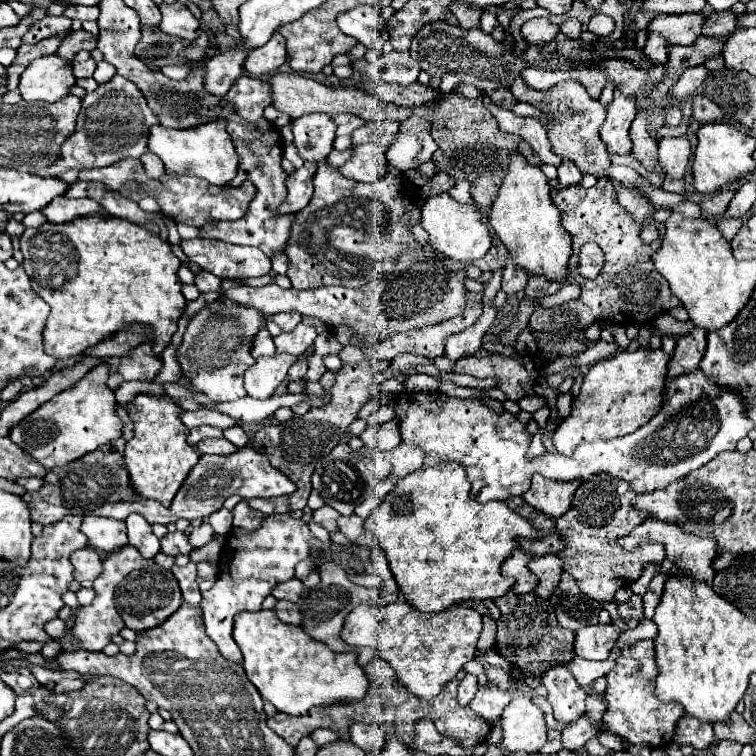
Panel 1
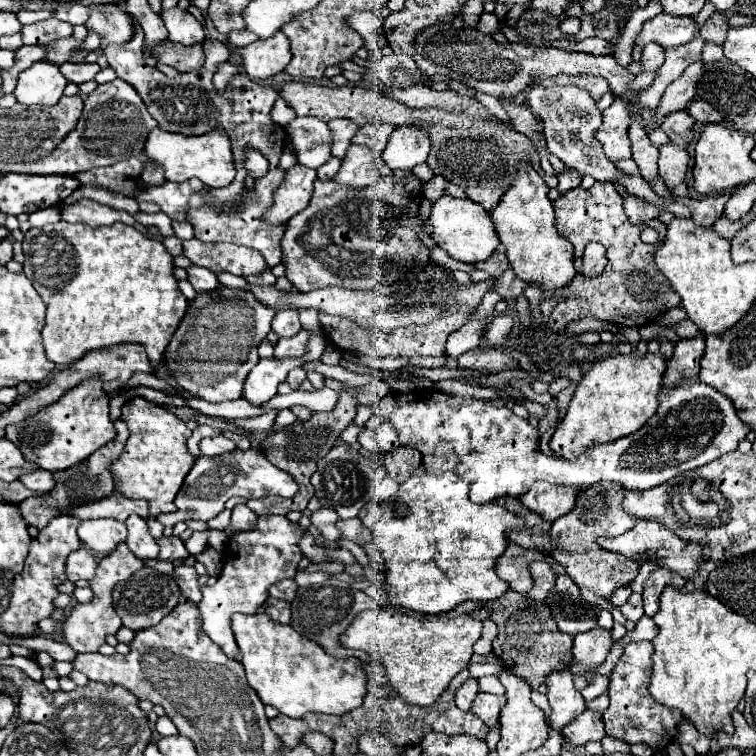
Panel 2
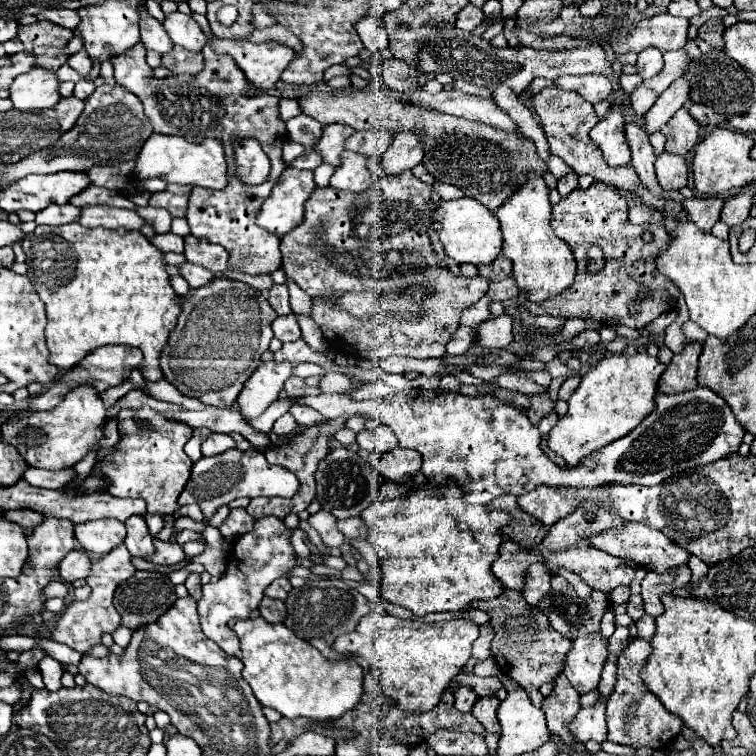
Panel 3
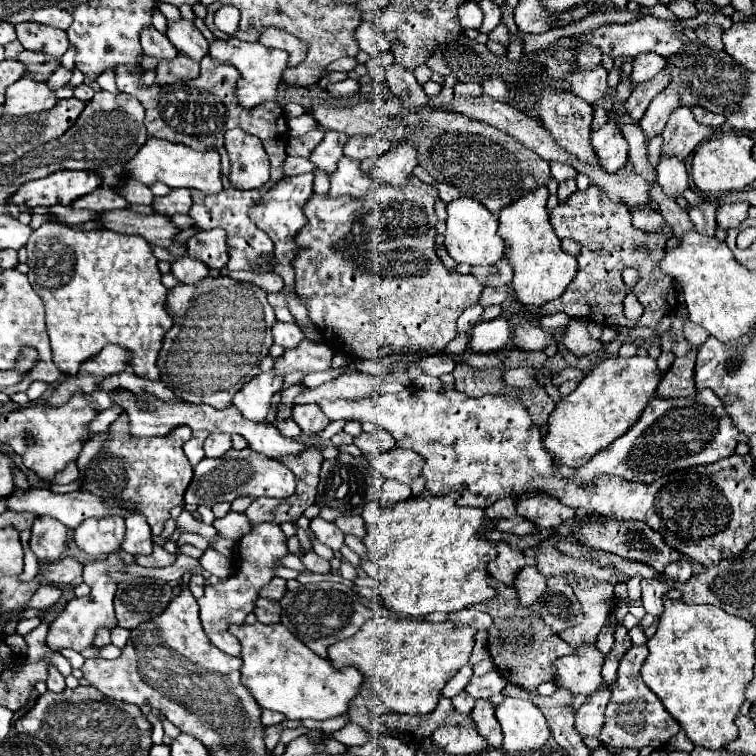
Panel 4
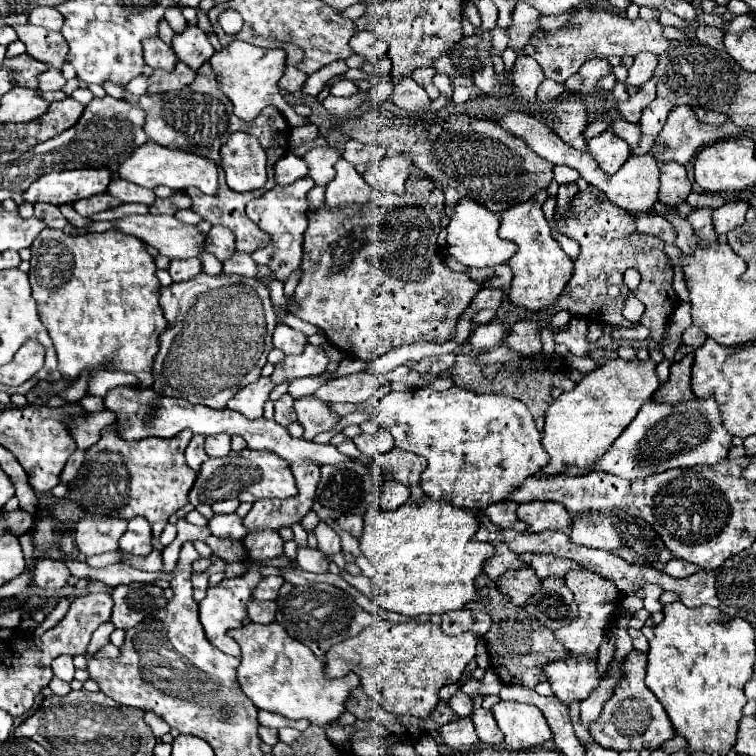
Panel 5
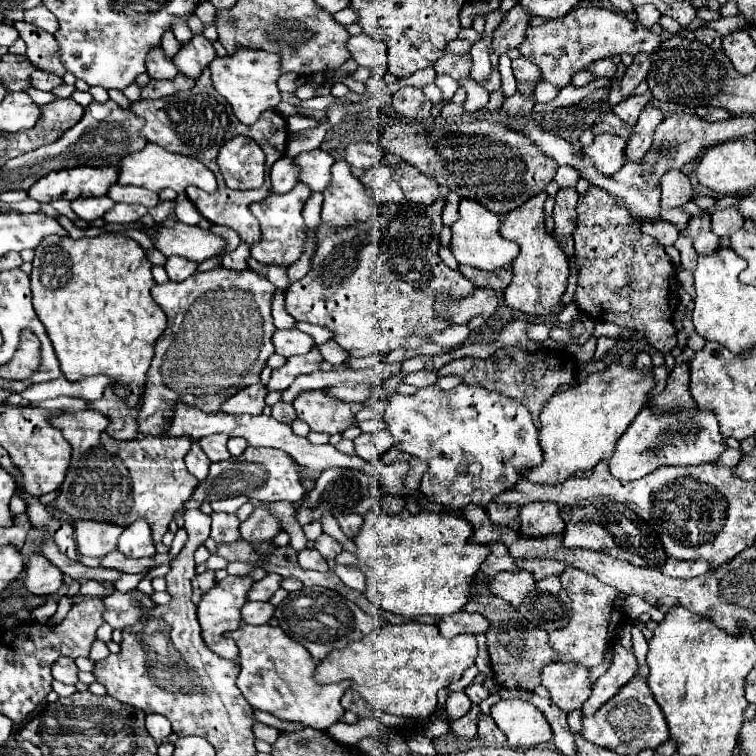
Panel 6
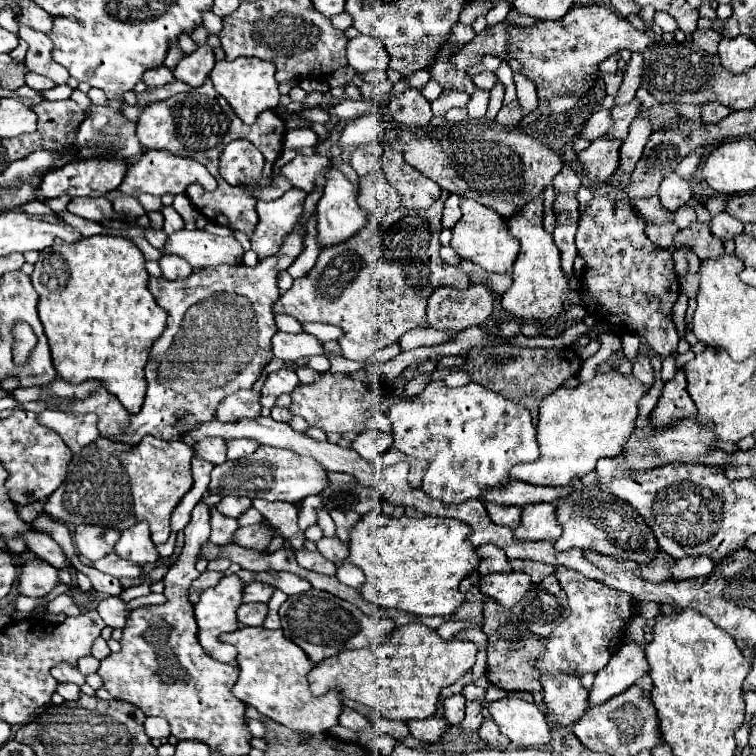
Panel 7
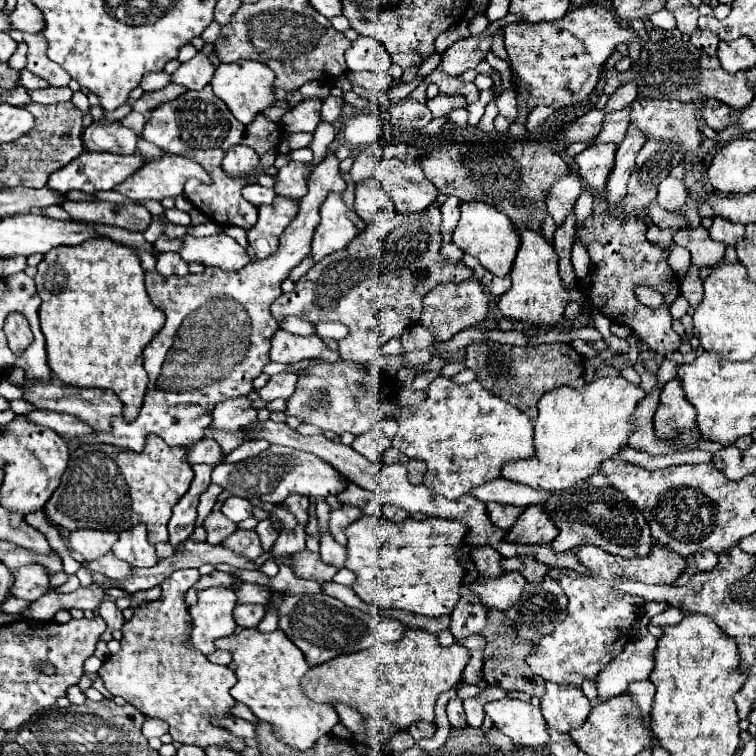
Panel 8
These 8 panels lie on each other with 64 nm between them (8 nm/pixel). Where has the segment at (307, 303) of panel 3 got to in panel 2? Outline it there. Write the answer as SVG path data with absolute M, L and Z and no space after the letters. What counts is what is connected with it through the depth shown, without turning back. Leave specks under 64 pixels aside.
M315 310L298 311L299 320L304 329L309 331L321 331L321 326L318 320L318 312Z

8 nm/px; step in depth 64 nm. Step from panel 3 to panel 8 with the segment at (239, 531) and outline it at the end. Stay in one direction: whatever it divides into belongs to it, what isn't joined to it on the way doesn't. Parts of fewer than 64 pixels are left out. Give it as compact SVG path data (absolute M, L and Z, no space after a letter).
M214 510L206 520L204 520L204 528L208 532L208 542L210 544L222 544L222 540L226 540L234 530L236 524L230 522L220 510Z

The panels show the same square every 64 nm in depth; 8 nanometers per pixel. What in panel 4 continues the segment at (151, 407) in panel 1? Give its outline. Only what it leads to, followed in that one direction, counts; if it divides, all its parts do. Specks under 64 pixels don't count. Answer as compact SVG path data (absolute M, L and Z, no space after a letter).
M126 412L118 416L114 424L110 424L112 440L104 446L104 450L88 464L84 486L88 492L98 494L104 500L132 500L140 502L138 510L146 516L152 536L160 536L164 530L164 522L170 518L170 510L176 506L182 506L182 496L192 480L192 466L186 460L186 454L182 452L182 444L190 440L192 430L182 426L174 428L170 436L164 438L138 438L130 436L126 432L128 420Z

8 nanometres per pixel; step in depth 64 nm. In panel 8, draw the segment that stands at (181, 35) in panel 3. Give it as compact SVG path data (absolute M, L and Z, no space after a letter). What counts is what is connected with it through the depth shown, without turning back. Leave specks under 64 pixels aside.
M198 52L192 60L182 62L180 68L172 74L172 82L186 86L188 90L202 90L214 74L214 64L204 52Z

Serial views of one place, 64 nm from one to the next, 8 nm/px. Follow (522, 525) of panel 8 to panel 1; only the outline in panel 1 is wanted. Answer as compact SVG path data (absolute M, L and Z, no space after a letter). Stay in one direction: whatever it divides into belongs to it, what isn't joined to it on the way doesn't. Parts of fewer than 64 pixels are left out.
M534 474L530 490L526 494L522 494L522 498L532 508L536 508L552 518L560 518L562 514L568 512L572 496L578 486L580 486L578 480L558 482L558 480L546 480L544 476Z

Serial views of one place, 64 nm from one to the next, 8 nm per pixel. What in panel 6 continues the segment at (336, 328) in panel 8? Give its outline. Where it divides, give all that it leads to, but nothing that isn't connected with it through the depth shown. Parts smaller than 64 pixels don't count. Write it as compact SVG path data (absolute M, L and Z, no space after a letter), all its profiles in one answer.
M296 322L296 328L298 328L298 330L302 330L302 332L306 332L308 336L312 336L312 338L314 338L314 344L316 344L316 346L320 346L320 344L324 344L326 340L330 340L330 338L332 338L332 334L330 334L328 330L320 328L320 326L314 326L314 324Z

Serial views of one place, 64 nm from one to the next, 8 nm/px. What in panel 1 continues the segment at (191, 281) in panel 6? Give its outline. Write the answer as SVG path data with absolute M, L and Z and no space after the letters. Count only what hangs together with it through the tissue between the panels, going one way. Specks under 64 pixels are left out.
M208 302L188 322L184 342L178 350L180 368L190 378L194 390L206 394L212 402L230 402L246 396L244 372L256 362L250 356L250 346L262 326L264 314L254 308L240 308L234 302Z

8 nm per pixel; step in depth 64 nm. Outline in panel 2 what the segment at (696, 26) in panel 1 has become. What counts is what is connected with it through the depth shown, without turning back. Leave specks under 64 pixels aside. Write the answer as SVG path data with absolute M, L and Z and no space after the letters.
M658 14L656 18L648 20L638 34L636 42L638 44L648 44L648 42L658 42L664 48L674 48L688 44L694 34L698 32L698 24L694 16L670 16L670 14Z

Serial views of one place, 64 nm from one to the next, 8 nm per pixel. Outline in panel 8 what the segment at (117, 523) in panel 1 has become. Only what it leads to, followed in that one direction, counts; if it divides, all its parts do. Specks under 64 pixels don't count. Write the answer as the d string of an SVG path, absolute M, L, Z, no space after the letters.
M78 528L70 532L70 548L80 552L88 562L104 556L112 550L112 544L118 540L116 532L104 532L104 530L90 530L90 528Z

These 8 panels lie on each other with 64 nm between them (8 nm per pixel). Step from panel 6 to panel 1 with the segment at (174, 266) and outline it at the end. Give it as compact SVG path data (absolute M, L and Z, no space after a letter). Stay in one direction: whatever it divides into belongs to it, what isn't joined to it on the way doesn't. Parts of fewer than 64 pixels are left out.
M202 270L202 272L196 274L196 282L194 284L196 284L196 288L200 292L218 292L220 284L222 284L222 278L218 278L218 276Z

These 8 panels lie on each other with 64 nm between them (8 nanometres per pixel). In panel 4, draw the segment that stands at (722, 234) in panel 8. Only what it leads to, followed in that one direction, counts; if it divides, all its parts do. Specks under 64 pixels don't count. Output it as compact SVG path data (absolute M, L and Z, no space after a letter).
M732 202L732 204L722 204L716 214L716 222L722 228L734 228L740 226L748 218L748 202Z

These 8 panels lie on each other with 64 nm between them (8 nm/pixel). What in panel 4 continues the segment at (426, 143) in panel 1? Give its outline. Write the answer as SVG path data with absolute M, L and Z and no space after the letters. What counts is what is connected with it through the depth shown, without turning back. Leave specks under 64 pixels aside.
M408 140L394 144L384 156L378 158L376 168L370 172L374 182L386 182L394 186L402 186L406 176L418 164L418 148Z

